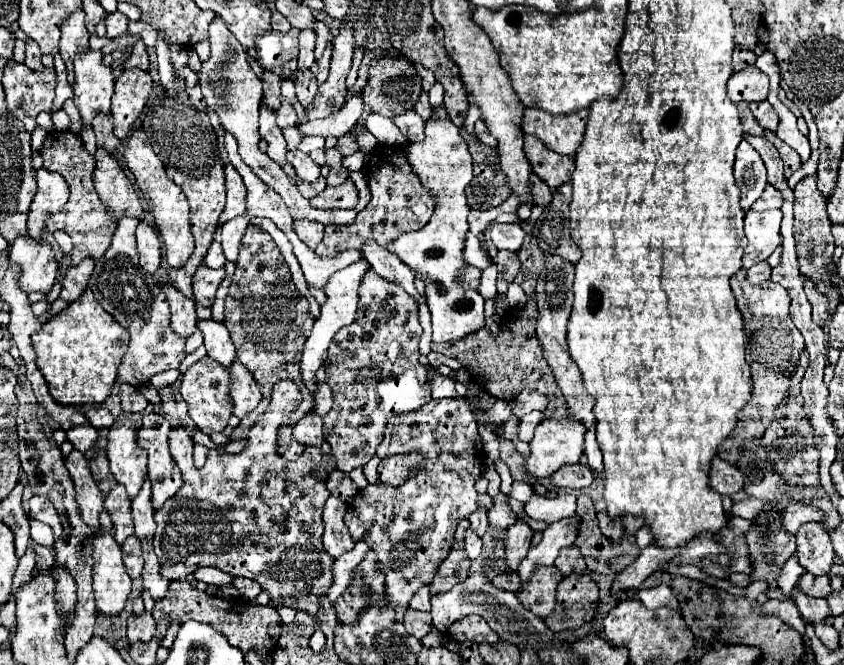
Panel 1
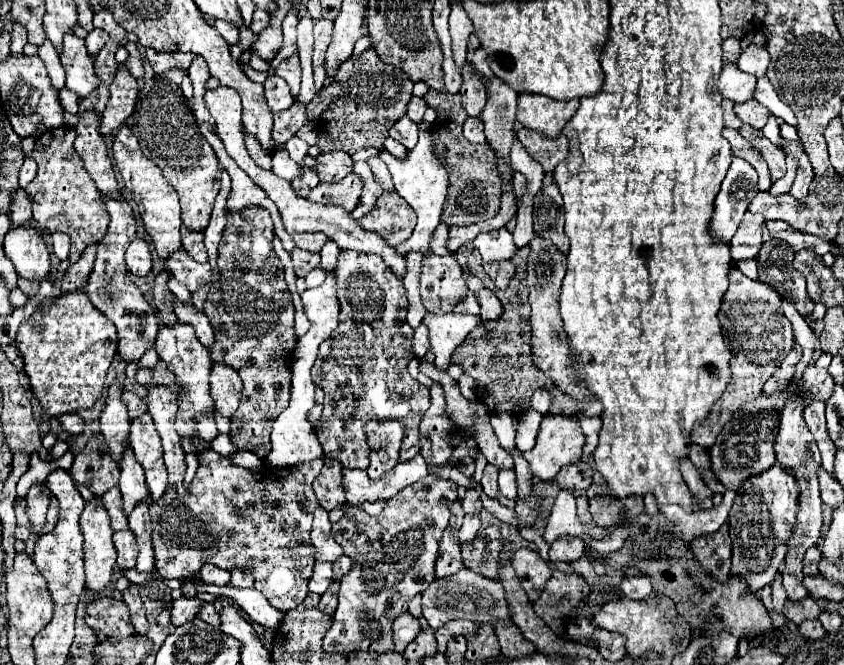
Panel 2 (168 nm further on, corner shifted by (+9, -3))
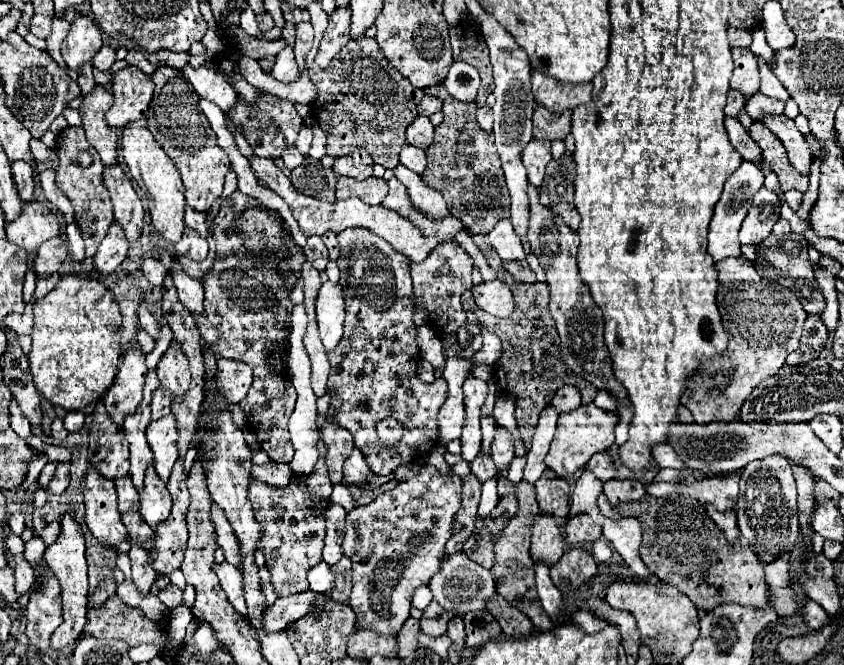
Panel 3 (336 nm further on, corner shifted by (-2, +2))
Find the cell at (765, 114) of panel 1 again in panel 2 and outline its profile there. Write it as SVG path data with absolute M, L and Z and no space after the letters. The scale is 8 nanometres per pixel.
M749 99L745 103L735 105L735 113L743 123L747 123L755 129L763 129L767 119L769 119L769 109L763 107L761 103L757 103L755 99Z

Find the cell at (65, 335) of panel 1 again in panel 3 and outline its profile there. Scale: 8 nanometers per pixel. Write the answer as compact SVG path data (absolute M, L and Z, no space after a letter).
M64 276L52 292L34 302L32 350L28 354L36 390L54 406L82 410L112 386L122 354L122 314L114 294L98 280Z

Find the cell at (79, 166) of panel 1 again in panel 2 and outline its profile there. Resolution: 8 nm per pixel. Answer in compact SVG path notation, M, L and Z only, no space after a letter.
M57 127L45 131L37 137L33 159L39 165L37 177L25 187L27 195L33 201L33 219L45 231L63 231L71 237L71 255L69 261L75 263L81 251L91 245L99 243L107 231L109 215L105 211L105 203L101 199L99 189L95 187L93 179L83 167L83 161L77 157L73 147L75 143L75 129L73 127Z

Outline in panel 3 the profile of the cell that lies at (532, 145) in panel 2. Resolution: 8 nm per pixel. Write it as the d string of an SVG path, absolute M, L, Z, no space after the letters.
M542 106L534 112L534 138L548 138L548 140L564 140L570 134L572 118L570 112L564 114L552 114L544 110Z

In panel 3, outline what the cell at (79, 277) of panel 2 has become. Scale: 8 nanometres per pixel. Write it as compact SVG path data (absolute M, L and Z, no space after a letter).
M114 222L110 226L106 238L98 246L98 252L94 256L94 268L102 276L108 276L122 264L126 254L128 254L128 242L124 238L124 232L120 230L120 224Z

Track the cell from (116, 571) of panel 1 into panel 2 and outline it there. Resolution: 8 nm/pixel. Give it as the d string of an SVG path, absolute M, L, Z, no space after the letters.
M93 497L85 503L79 525L85 539L83 551L87 587L91 591L103 591L111 581L115 569L115 547L111 541L113 529L109 523L109 515L99 497Z

